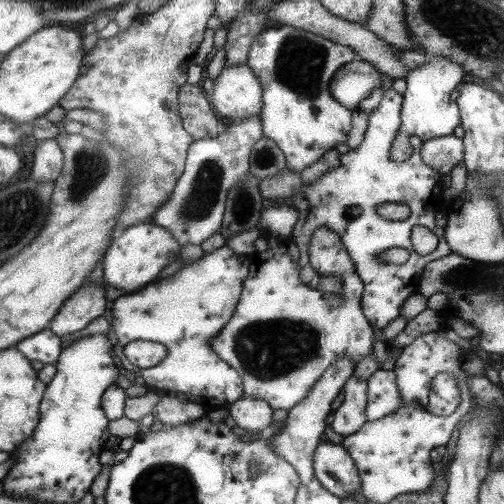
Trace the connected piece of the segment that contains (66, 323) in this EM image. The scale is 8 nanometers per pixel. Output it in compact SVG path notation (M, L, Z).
M90 282L82 285L82 288L61 307L49 329L61 338L86 328L92 320L103 316L108 307L104 285Z

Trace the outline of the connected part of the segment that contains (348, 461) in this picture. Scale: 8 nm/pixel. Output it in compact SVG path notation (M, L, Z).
M324 441L314 451L314 468L322 486L341 500L352 498L352 492L362 492L361 475L345 446Z

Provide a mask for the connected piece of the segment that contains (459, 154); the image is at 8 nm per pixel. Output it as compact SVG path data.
M448 135L422 143L422 155L427 164L445 175L465 160L464 138Z

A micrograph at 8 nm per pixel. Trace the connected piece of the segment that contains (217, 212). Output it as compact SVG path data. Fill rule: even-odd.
M256 117L237 120L224 128L216 138L195 140L190 146L185 162L185 172L178 178L177 186L165 205L160 206L148 221L164 227L173 234L181 247L201 246L206 239L222 229L225 206L228 204L230 189L244 183L250 175L250 160L254 145L261 140L262 119Z

